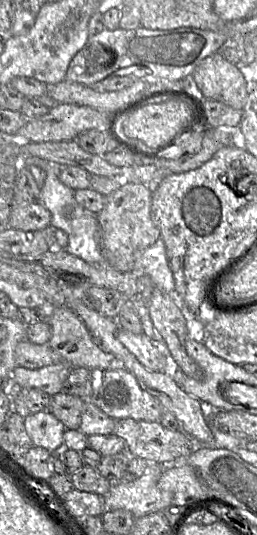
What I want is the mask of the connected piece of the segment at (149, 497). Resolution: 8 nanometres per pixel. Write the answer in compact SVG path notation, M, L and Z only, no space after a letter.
M150 464L149 469L140 478L127 483L113 484L103 496L105 511L123 509L133 514L135 518L161 512L171 506L172 493L161 492L158 488L158 480L163 472L174 465Z

